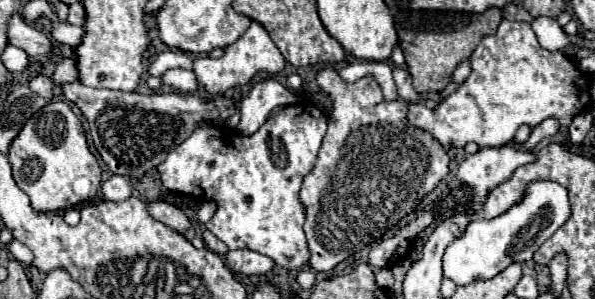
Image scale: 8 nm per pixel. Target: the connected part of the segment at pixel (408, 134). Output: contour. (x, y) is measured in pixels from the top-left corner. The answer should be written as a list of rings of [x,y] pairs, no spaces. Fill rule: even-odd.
[[[325,67],[325,69],[319,69],[317,71],[317,83],[319,87],[333,99],[333,111],[331,111],[331,117],[329,117],[329,129],[327,129],[327,135],[323,139],[323,145],[321,145],[321,151],[319,151],[319,159],[313,167],[313,171],[303,179],[303,185],[301,185],[301,203],[305,205],[307,209],[307,221],[305,221],[305,233],[307,233],[307,241],[309,241],[309,249],[311,249],[311,267],[315,271],[331,271],[337,263],[345,261],[347,257],[351,257],[355,251],[361,251],[365,245],[381,239],[387,231],[391,231],[403,217],[407,217],[409,213],[413,213],[417,207],[419,207],[419,201],[423,197],[427,197],[437,185],[439,181],[443,181],[449,173],[449,155],[447,151],[443,149],[443,145],[431,135],[431,133],[425,133],[423,129],[417,129],[417,127],[411,127],[409,121],[407,121],[407,101],[385,101],[383,93],[381,93],[381,87],[377,85],[377,81],[373,77],[363,77],[355,83],[345,83],[339,73],[331,67]]]

